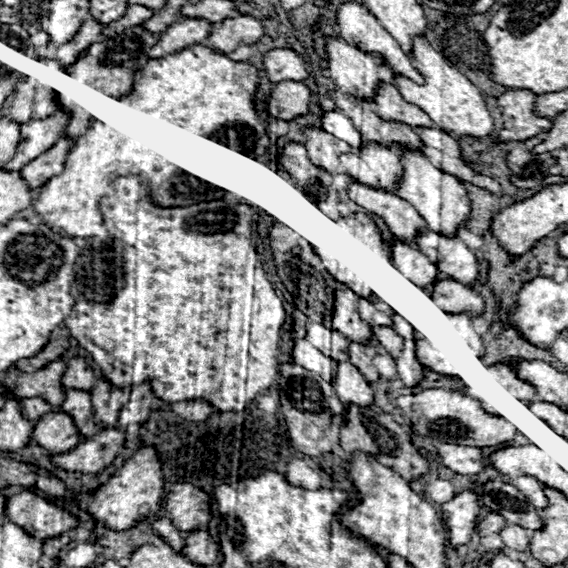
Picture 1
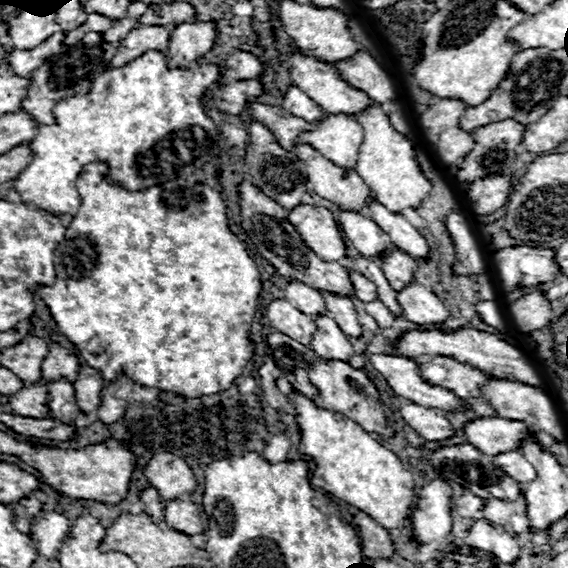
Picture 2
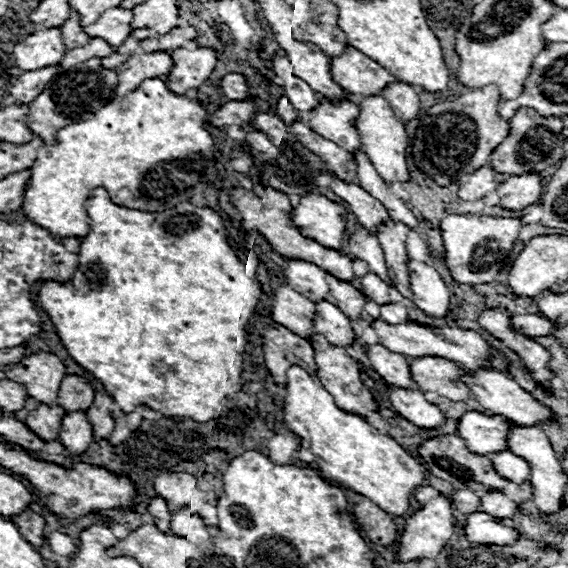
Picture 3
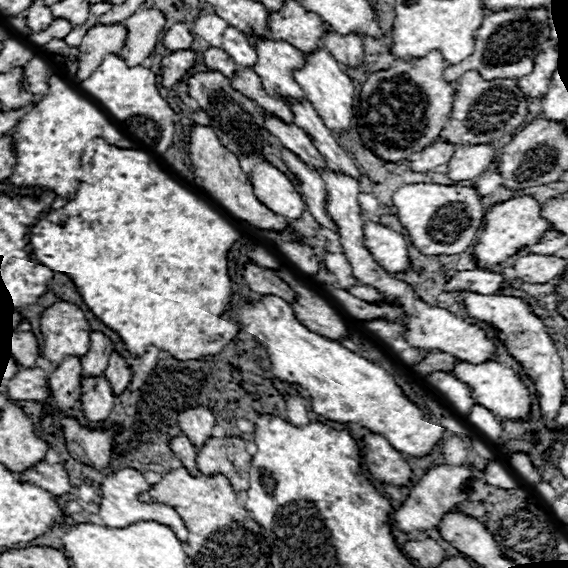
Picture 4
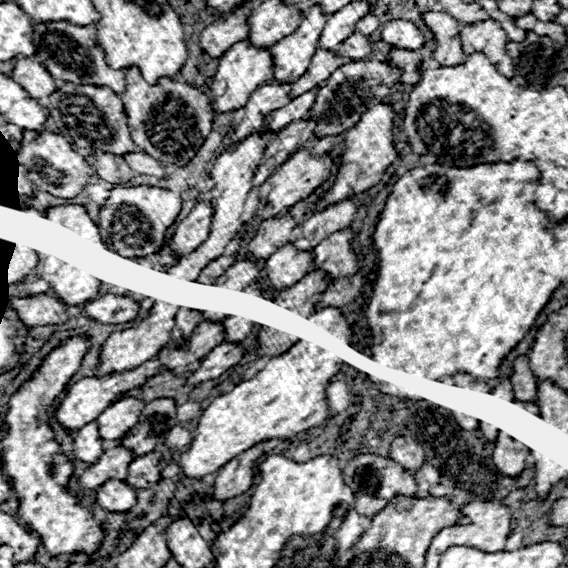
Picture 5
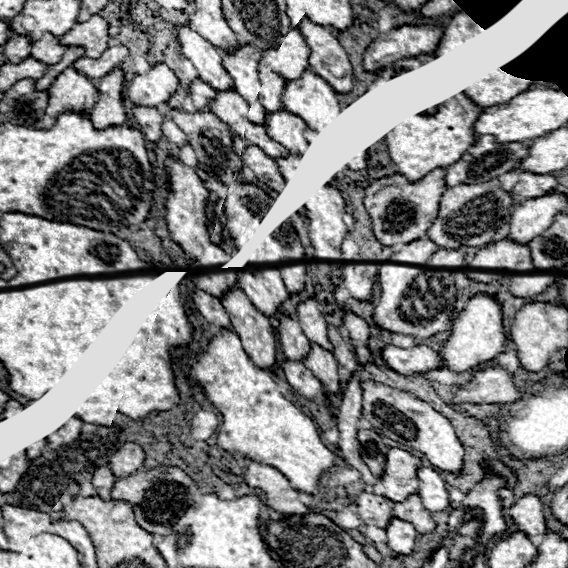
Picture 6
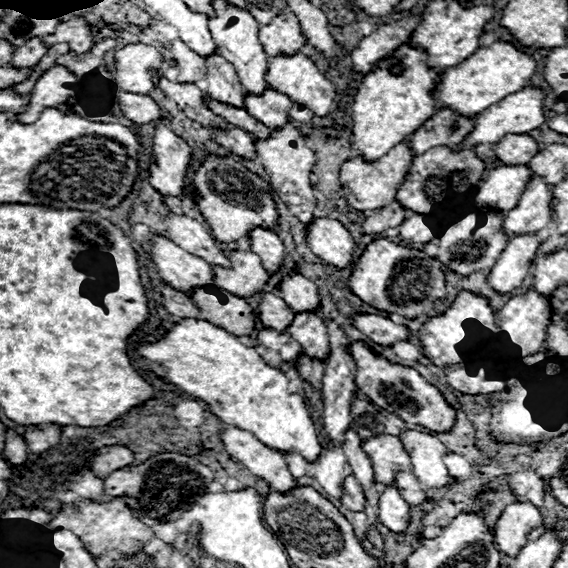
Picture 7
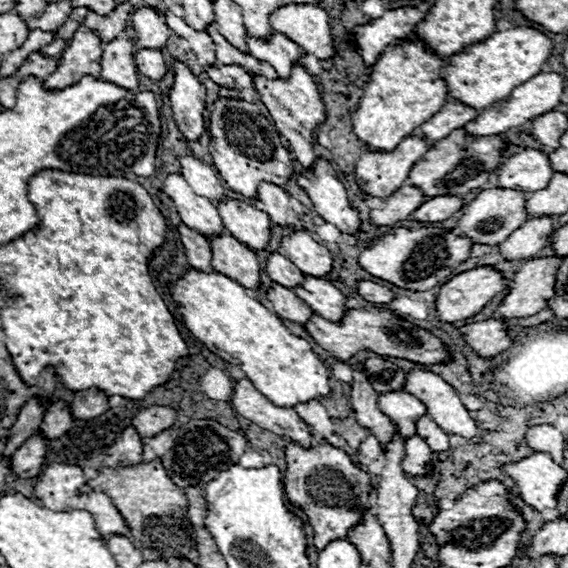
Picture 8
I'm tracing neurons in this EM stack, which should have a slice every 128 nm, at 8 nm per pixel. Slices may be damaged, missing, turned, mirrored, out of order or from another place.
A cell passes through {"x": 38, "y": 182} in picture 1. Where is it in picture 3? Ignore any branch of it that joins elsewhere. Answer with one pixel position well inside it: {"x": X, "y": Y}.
{"x": 5, "y": 196}

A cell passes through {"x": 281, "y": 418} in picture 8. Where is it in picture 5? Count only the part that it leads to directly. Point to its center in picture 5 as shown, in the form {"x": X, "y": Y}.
{"x": 236, "y": 477}

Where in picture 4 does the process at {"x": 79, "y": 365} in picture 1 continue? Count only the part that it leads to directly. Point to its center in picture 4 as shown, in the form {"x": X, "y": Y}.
{"x": 94, "y": 362}

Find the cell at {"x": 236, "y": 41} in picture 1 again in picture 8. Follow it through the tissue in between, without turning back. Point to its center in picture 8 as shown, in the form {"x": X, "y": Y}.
{"x": 117, "y": 62}

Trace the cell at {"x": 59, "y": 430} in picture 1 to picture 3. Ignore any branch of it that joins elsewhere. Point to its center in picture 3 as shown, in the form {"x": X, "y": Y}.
{"x": 45, "y": 421}

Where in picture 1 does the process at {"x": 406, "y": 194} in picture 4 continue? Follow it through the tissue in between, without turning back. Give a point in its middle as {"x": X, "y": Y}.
{"x": 519, "y": 226}

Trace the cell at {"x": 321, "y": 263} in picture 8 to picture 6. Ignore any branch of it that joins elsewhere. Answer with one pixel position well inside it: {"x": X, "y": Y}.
{"x": 311, "y": 316}

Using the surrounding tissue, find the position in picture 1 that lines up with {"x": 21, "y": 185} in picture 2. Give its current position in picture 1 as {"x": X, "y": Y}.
{"x": 25, "y": 211}

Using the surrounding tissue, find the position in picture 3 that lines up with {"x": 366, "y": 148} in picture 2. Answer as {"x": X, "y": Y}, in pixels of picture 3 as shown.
{"x": 380, "y": 152}

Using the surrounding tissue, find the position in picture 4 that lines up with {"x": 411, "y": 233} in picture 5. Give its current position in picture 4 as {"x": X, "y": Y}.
{"x": 187, "y": 212}

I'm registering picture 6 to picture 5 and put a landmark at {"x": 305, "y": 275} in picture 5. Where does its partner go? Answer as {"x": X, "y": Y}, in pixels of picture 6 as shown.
{"x": 263, "y": 321}

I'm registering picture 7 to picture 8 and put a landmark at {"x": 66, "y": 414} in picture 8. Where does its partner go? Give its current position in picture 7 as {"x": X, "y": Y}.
{"x": 9, "y": 450}

